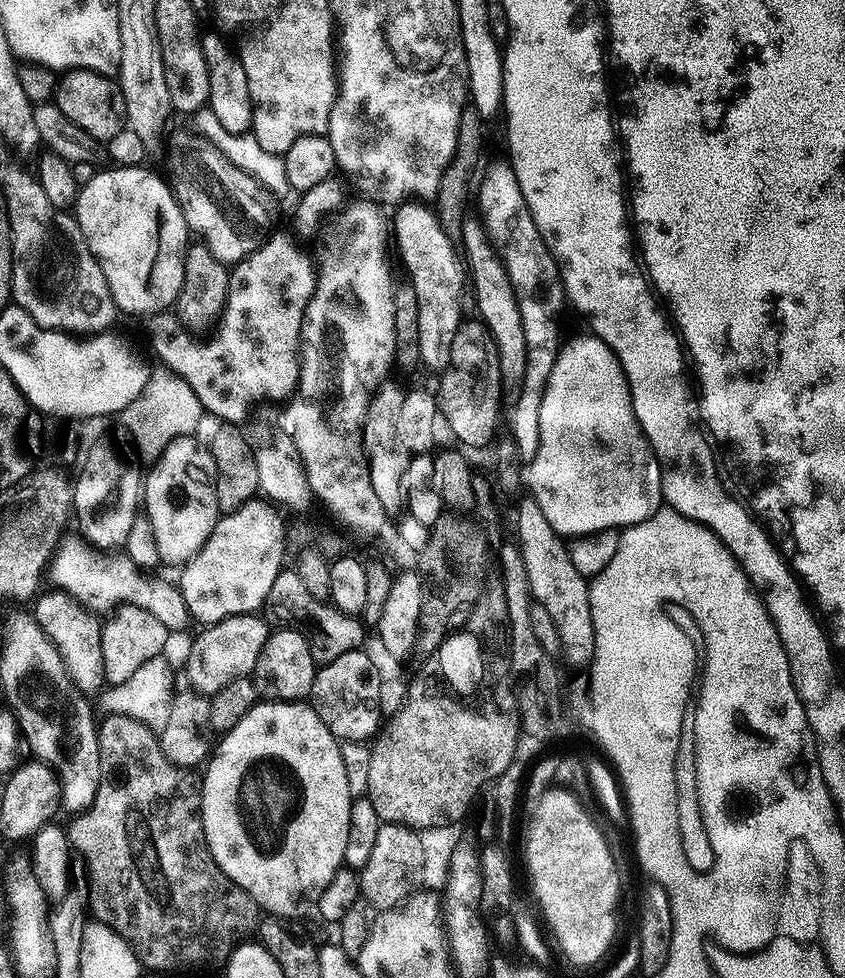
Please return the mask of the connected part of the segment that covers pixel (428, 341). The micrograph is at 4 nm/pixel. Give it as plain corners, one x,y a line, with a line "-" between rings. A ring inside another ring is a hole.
405,202
395,209
396,220
391,221
390,228
394,233
394,244
400,247
400,260
408,271
407,279
412,285
414,294
418,294
418,350
420,363
426,369
443,373
450,362
450,346
454,342
454,334
458,334
458,326
462,319
460,313
460,299
466,292
466,268
462,263
461,253
457,245
442,230
440,220
435,211
424,202

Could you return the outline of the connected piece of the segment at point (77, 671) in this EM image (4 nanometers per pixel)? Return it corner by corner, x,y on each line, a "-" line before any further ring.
59,590
45,591
43,594
37,595
34,600
36,609
34,615
38,626
50,638
50,642
54,642
54,646
58,650
58,654
62,658
62,662
66,666
66,674
70,674
70,678
74,682
74,686
79,692
85,694
99,693
105,687
104,663
102,662
102,620
97,613
87,609
84,605
79,604
77,600
69,592

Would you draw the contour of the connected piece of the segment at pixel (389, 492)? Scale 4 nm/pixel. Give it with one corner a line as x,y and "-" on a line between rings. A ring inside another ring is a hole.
392,382
385,383
376,389
370,406
368,417
362,426
364,433
364,455
368,457
370,482
374,486
374,494
378,502
382,502
385,517
399,517
405,511
404,475
410,456
400,446
398,438
398,414
402,411
402,398
405,389
395,388

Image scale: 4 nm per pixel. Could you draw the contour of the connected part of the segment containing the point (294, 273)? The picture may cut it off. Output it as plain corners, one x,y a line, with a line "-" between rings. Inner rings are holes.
273,231
258,250
231,265
228,301
224,304
213,340
199,344
196,341
199,339
194,338
193,333
185,330
179,323
168,324
167,311
157,312
146,320
148,336
152,339
157,361
189,384
209,417
217,416
215,419
225,424
243,425
243,420
249,419
248,404
254,403
263,394
281,402
287,401
300,379
300,327
304,325
304,310
308,305
308,298
316,288
316,272
313,257
307,256
298,248
288,238
289,233
285,232

